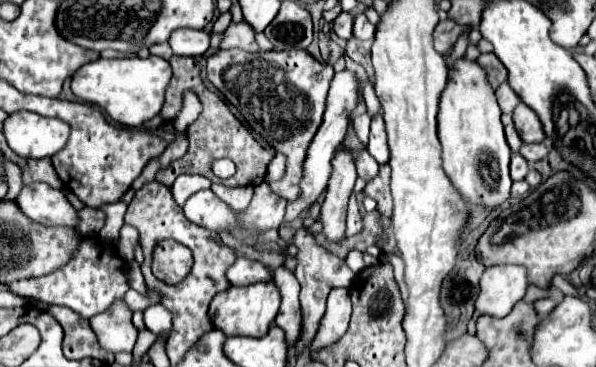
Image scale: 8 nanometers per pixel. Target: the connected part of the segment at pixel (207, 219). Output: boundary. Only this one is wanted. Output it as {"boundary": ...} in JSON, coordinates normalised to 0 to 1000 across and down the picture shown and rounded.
{"boundary":[[[339,518],[319,534],[309,556],[309,589],[356,632],[366,632],[369,621],[389,627],[389,572],[366,540],[359,534],[356,518]]]}

